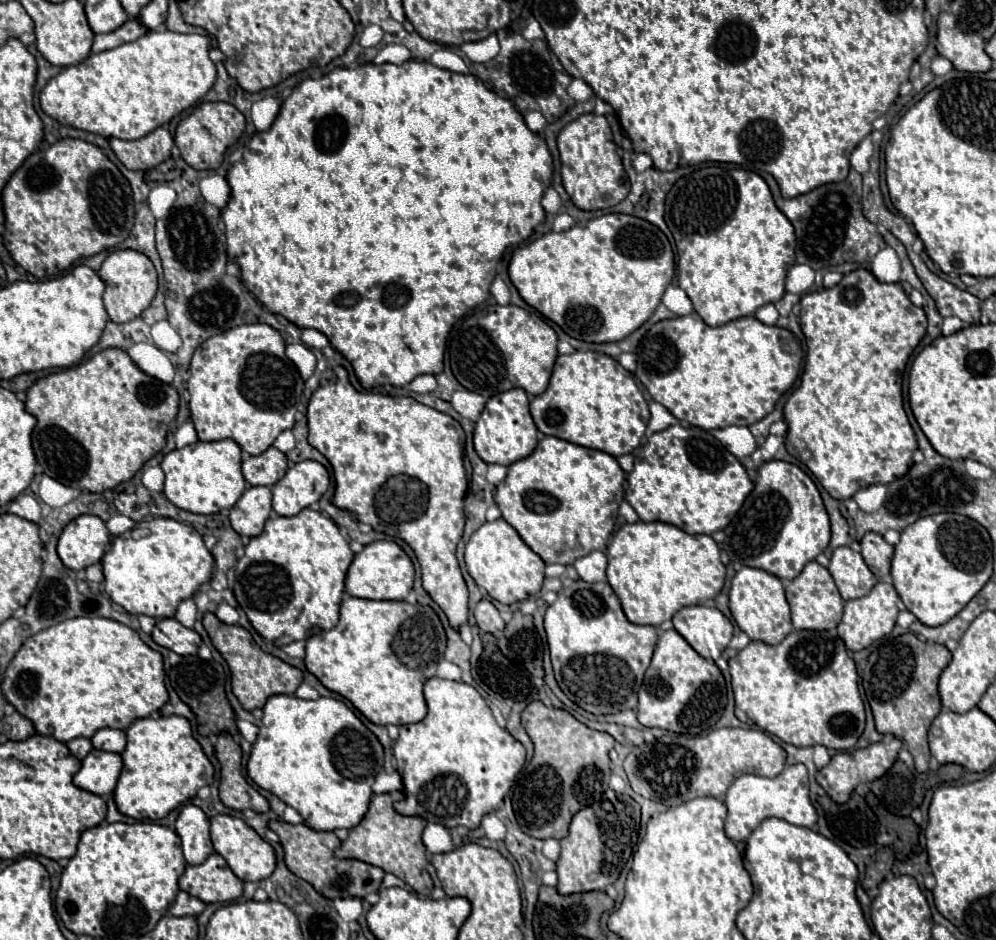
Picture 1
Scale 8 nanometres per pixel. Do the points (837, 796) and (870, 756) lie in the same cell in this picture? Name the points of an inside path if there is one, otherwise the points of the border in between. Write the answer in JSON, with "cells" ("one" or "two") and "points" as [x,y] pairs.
{"cells":"one","points":[[856,779]]}

